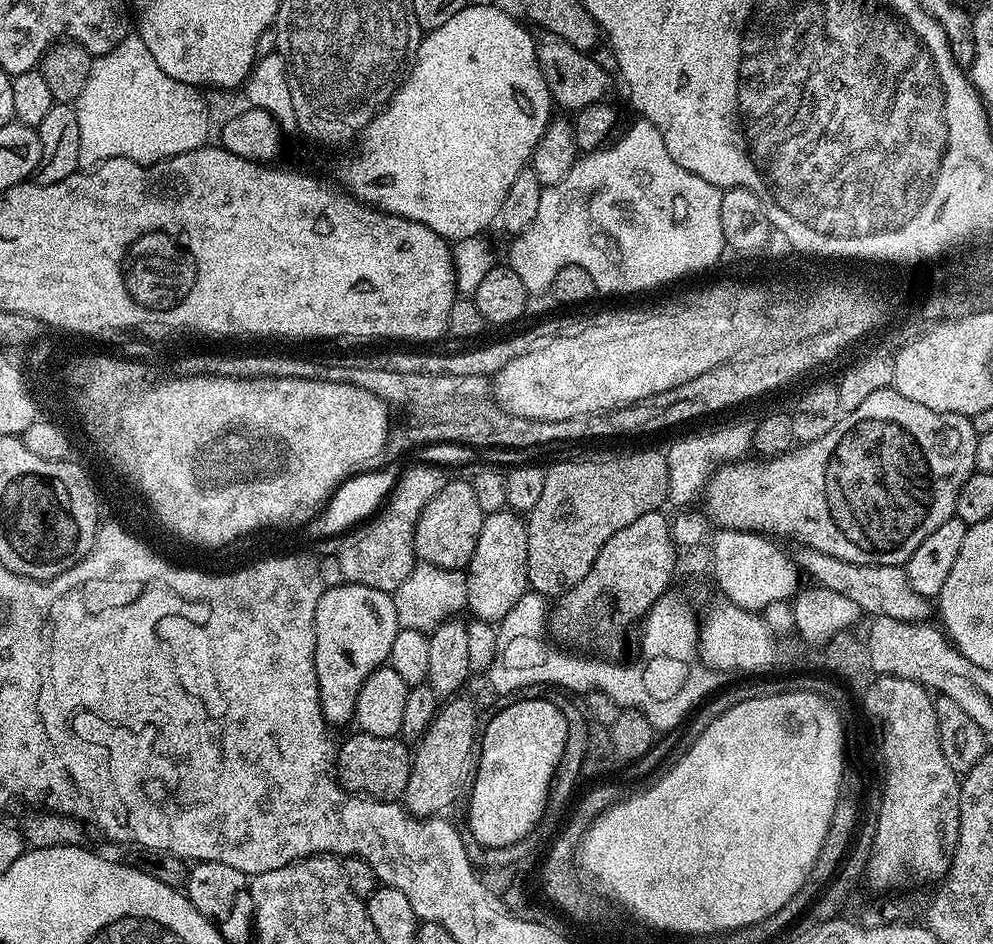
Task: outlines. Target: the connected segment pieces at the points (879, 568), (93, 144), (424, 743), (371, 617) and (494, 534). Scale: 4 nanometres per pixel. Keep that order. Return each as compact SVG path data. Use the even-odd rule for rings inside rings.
M803 546L797 547L794 559L799 571L805 577L812 578L813 585L834 590L834 594L842 594L850 598L850 602L860 607L861 613L872 612L873 617L885 616L898 622L914 622L923 624L933 615L934 608L930 605L929 597L918 594L910 586L904 569L899 564L882 566L881 564L859 564L846 562L842 558L834 558L830 554L822 554L822 550L814 550Z
M139 35L125 36L121 44L114 46L114 50L93 59L86 86L74 101L78 114L80 168L91 170L110 158L126 158L139 164L156 164L171 156L205 147L209 143L208 104L203 95L205 93L199 87L178 82L178 78L170 78L170 74L166 74L166 70L162 70L162 66L154 62L154 54L146 50L146 42L142 42Z
M457 694L445 699L437 707L436 717L424 731L424 737L415 745L410 782L402 797L404 807L414 816L427 818L447 813L447 808L460 795L465 795L473 779L474 765L478 760L476 704L464 695Z
M340 582L337 588L325 587L318 598L314 630L320 705L329 725L337 726L353 719L360 689L375 668L389 663L394 638L400 629L396 602L389 593L347 582Z
M504 509L502 511L494 511L487 513L483 520L482 531L478 536L478 545L476 545L474 554L471 556L471 562L469 562L468 567L465 571L465 576L467 578L467 609L471 610L472 613L481 623L491 623L498 624L500 621L504 620L506 614L514 608L514 605L518 602L519 598L522 598L529 589L528 582L528 567L526 566L526 547L528 541L528 530L525 521L511 509Z

